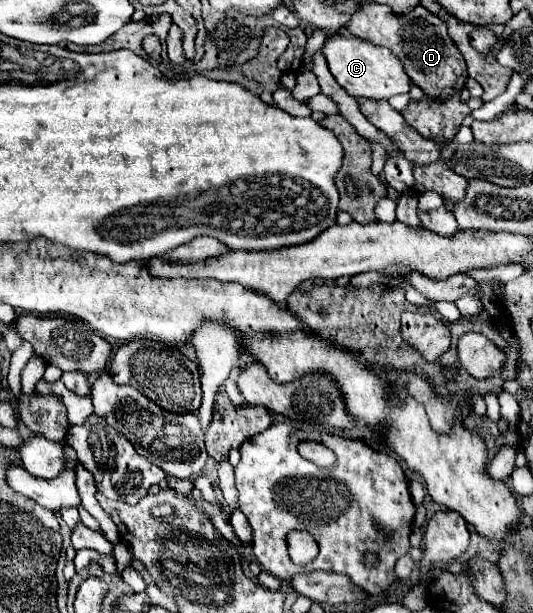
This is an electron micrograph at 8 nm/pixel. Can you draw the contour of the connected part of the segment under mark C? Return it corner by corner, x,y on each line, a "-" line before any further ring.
333,33
327,37
323,45
323,55
329,63
329,71
337,79
337,83
353,97
371,97
371,99
389,99
397,93
409,91
409,77
403,71
401,61
389,53
389,49
371,45
369,41
363,41
359,37
347,37
343,33

